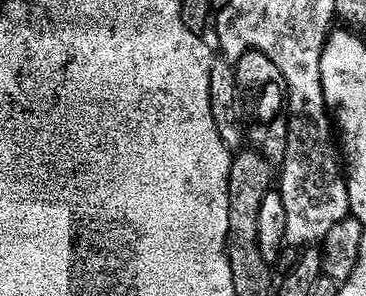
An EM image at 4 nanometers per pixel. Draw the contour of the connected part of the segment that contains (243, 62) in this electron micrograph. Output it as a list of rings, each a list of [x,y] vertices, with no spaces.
[[[246,50],[240,58],[234,59],[233,66],[239,93],[239,117],[246,141],[264,154],[268,162],[282,163],[287,151],[287,85],[281,68],[256,50]]]

